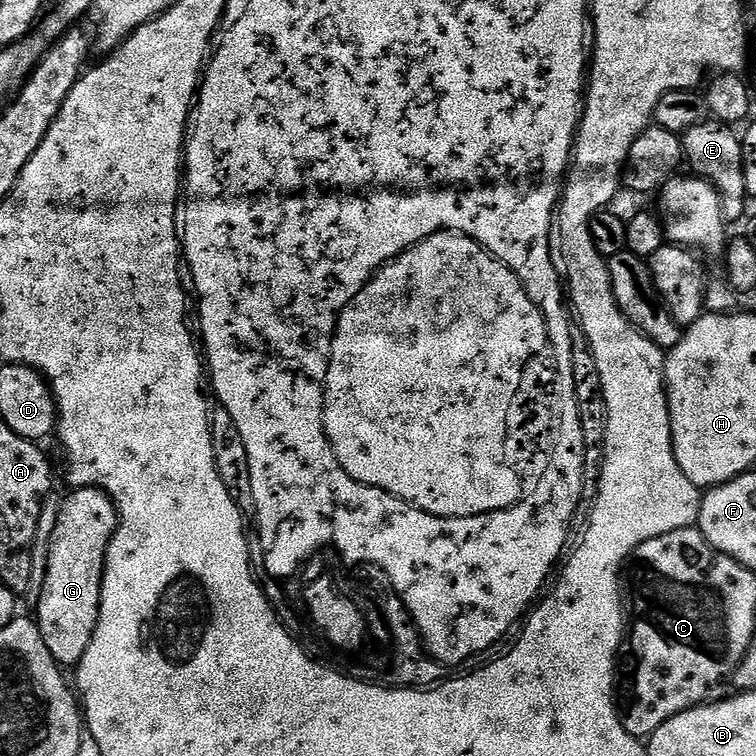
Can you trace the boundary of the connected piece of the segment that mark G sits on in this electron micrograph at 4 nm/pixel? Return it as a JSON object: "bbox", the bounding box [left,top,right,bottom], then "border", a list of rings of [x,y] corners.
{"bbox":[34,488,119,666],"border":[[[98,488],[73,489],[60,508],[56,510],[56,525],[52,541],[48,544],[48,569],[46,582],[39,585],[40,601],[36,604],[34,619],[40,625],[40,633],[50,650],[50,654],[61,666],[75,666],[86,654],[86,646],[90,646],[90,638],[94,638],[94,630],[98,626],[100,613],[100,591],[104,581],[104,563],[108,553],[119,516],[116,506],[107,494]]]}

